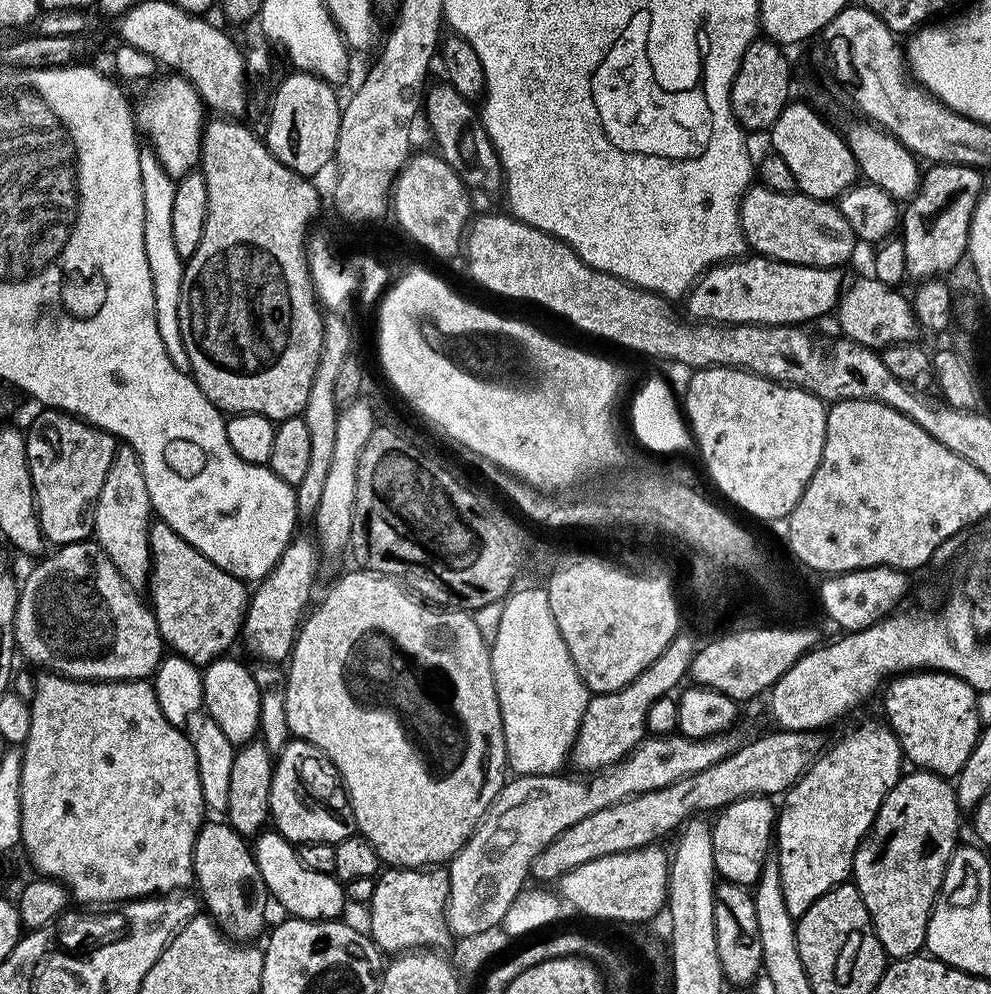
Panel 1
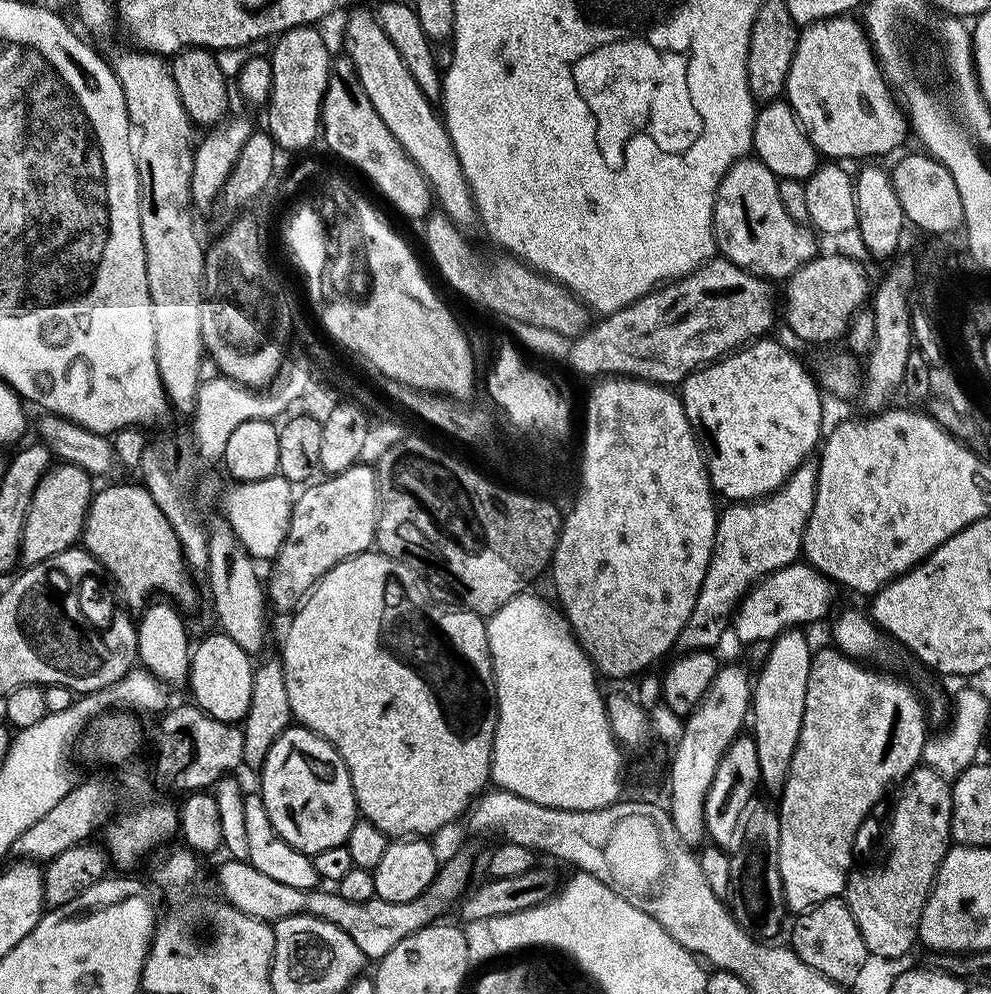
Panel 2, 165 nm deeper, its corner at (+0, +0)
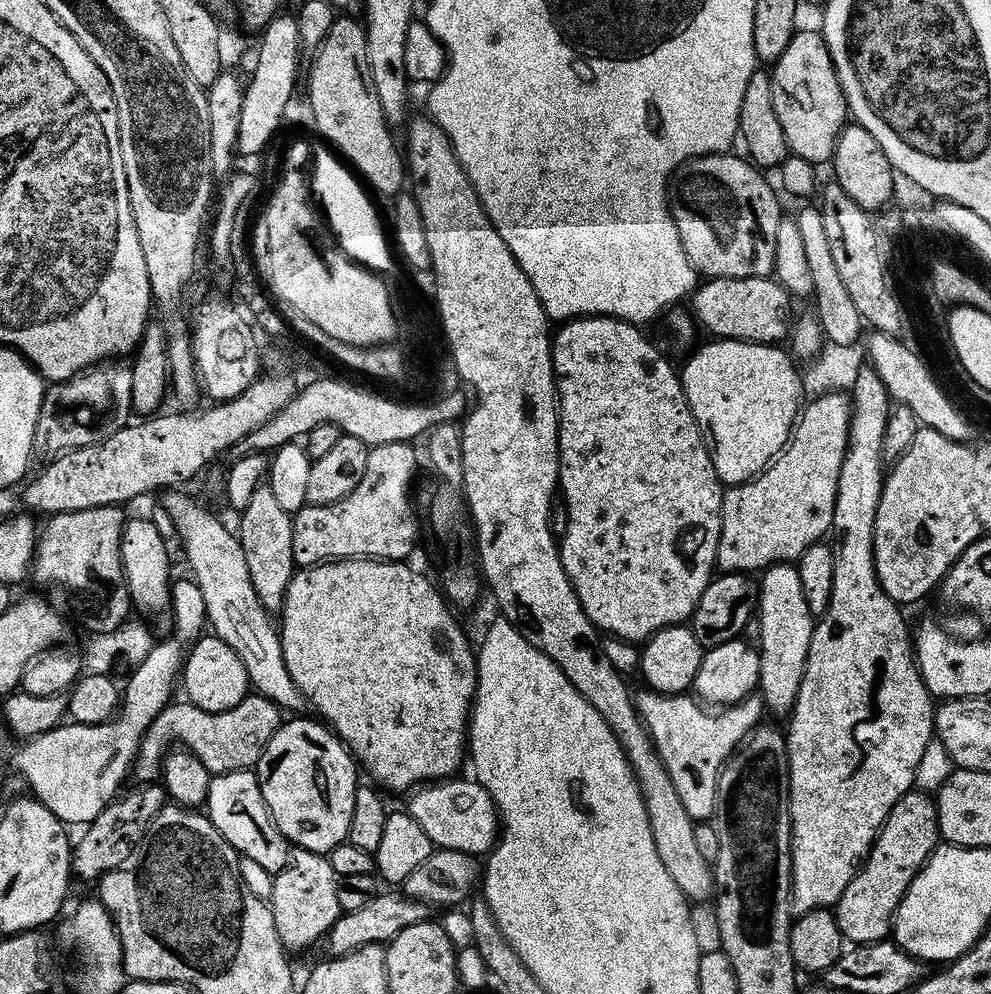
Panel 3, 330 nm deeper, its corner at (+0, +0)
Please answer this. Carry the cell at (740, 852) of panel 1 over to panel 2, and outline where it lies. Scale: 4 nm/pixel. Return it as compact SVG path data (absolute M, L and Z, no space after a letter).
M741 734L724 751L724 757L718 762L718 770L714 774L714 782L710 782L710 790L706 794L704 826L707 839L715 847L728 850L735 845L740 830L740 817L744 814L744 808L754 798L755 792L752 791L758 788L759 784L756 741L751 735Z

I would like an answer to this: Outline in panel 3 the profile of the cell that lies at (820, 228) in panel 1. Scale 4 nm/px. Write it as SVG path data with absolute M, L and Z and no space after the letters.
M732 155L697 156L681 164L674 173L674 187L670 192L670 211L678 226L686 258L690 258L692 267L697 273L708 278L771 277L776 267L774 238L778 234L778 222L782 215L780 200L776 197L775 190L764 181L765 173L761 169L747 159L739 160Z

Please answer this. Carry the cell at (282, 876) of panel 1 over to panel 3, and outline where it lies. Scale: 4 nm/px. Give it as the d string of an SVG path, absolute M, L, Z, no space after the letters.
M255 771L222 772L213 775L208 787L206 815L218 830L218 834L222 834L222 838L226 838L226 842L230 842L230 846L241 857L254 859L262 869L271 874L288 867L289 841L285 840L268 813Z

